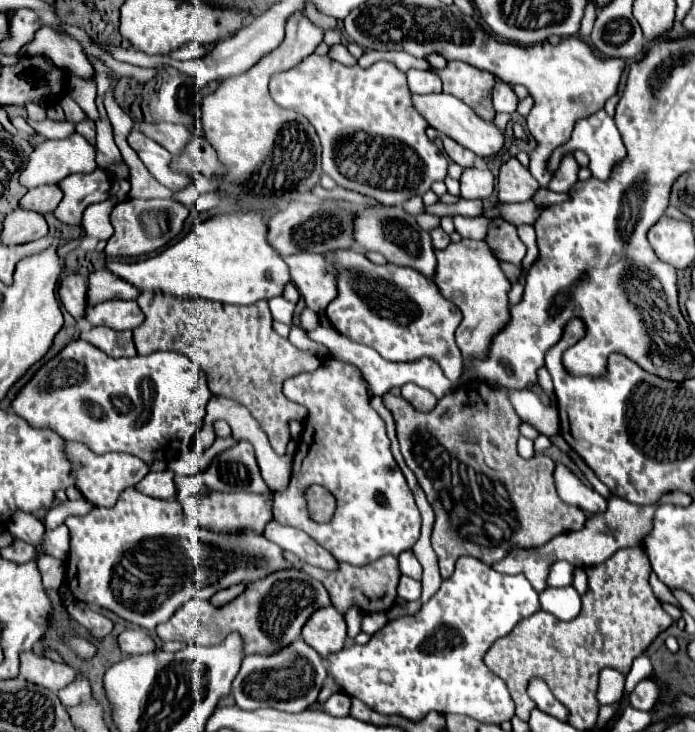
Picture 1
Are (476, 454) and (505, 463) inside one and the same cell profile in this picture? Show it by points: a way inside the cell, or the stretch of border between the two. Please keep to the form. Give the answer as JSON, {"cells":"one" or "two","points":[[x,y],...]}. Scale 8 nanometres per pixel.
{"cells":"one","points":[[488,472],[500,470]]}

